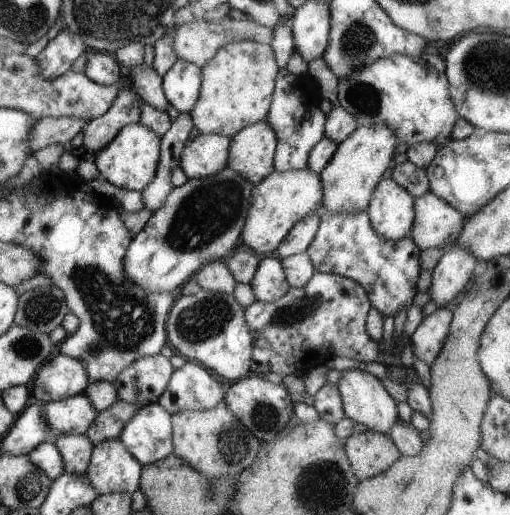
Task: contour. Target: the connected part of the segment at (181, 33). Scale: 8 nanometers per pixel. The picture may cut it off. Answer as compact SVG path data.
M226 16L225 20L218 22L208 22L206 20L184 23L178 26L174 31L173 50L176 52L178 59L184 59L188 62L203 67L208 60L212 60L218 48L230 44L230 41L253 40L254 42L270 44L273 41L274 31L266 26L260 26L257 21L248 19L247 21L239 21Z

